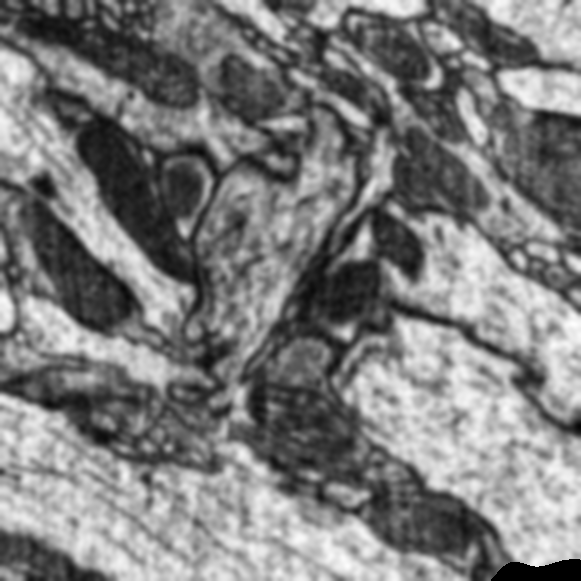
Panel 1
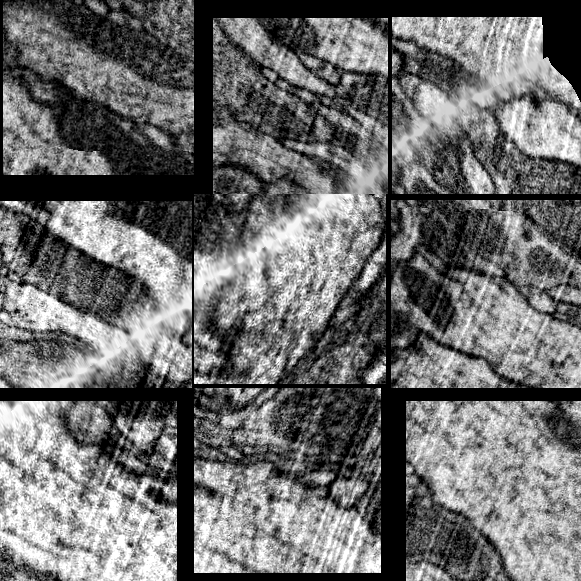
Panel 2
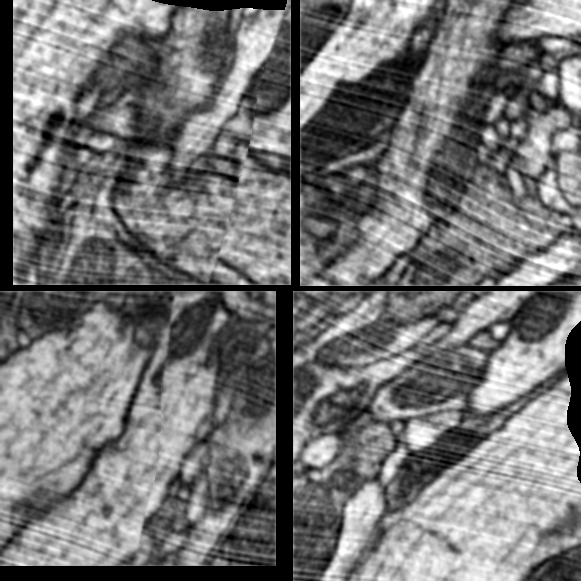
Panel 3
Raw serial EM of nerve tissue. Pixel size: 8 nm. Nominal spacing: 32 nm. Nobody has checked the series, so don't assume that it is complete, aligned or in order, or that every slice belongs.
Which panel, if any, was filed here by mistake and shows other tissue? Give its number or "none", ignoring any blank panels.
none

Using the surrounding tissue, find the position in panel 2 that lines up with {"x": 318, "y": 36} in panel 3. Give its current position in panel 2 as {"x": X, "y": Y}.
{"x": 56, "y": 247}

